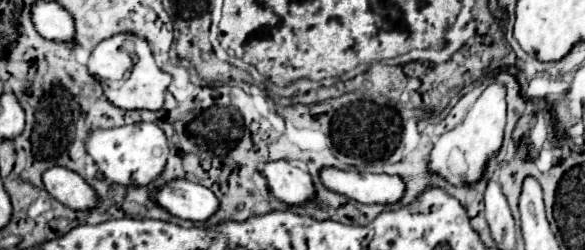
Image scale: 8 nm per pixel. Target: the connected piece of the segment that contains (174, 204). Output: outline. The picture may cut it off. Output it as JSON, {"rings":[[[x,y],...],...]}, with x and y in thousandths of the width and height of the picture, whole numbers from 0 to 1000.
{"rings":[[[316,712],[289,720],[262,776],[258,800],[289,856],[330,888],[350,888],[374,832],[374,800],[357,752]]]}

